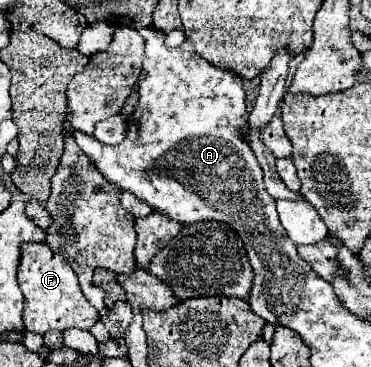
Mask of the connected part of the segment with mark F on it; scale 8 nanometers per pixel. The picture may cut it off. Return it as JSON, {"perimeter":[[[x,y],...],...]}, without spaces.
{"perimeter":[[[46,242],[44,244],[24,244],[22,258],[18,268],[18,282],[20,290],[26,298],[24,310],[24,326],[28,332],[44,334],[48,330],[68,330],[68,328],[82,328],[90,330],[98,320],[98,310],[82,296],[78,286],[78,278],[64,256],[52,252]]]}

